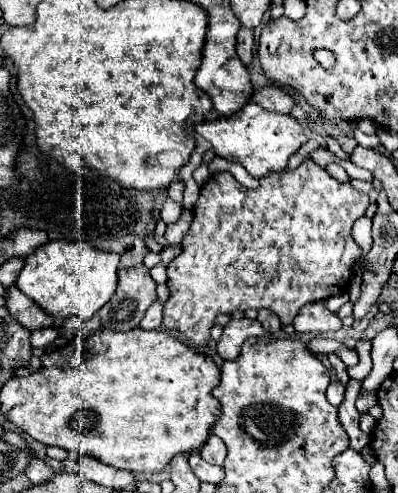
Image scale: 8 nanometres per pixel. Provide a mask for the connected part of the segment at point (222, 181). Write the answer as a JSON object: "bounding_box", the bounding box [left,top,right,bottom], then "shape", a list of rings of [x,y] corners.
{"bounding_box":[163,159,369,347],"shape":[[[309,159],[295,171],[269,173],[261,177],[259,183],[261,185],[251,191],[227,171],[211,175],[193,209],[195,219],[181,243],[183,253],[167,265],[169,299],[163,311],[163,325],[183,333],[183,337],[197,347],[209,343],[211,327],[219,313],[233,315],[235,311],[269,309],[279,315],[281,325],[291,325],[303,305],[341,295],[349,289],[351,265],[361,255],[351,227],[365,215],[369,195],[339,183]]]}

